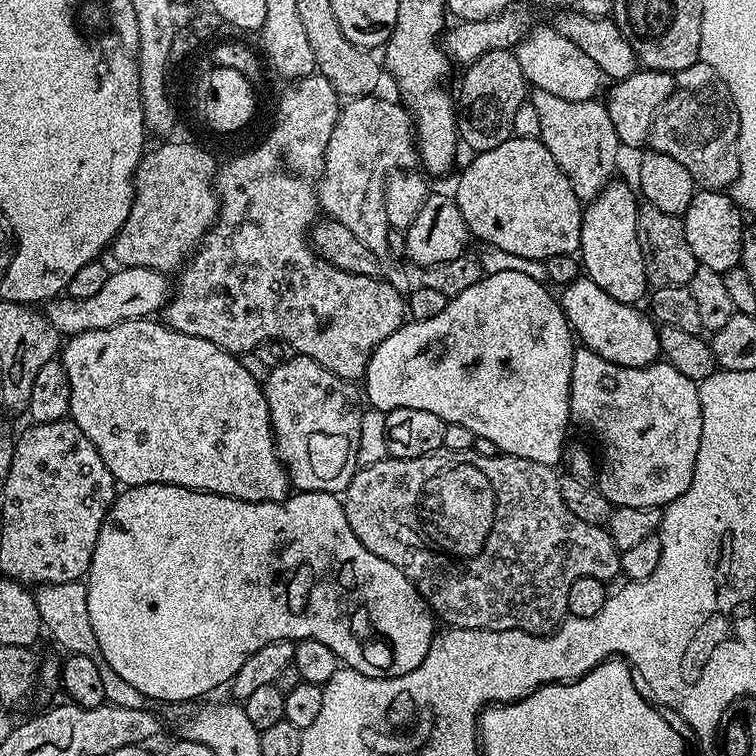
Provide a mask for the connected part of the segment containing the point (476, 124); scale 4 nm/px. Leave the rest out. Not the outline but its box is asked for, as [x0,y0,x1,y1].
[458,48,530,153]

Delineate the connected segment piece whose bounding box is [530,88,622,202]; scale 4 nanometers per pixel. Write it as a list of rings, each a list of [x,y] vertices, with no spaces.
[[[536,88],[530,96],[530,102],[534,110],[538,110],[538,118],[542,121],[538,138],[568,175],[574,186],[574,194],[582,202],[595,199],[608,187],[613,179],[612,167],[616,164],[616,155],[622,152],[622,145],[614,130],[614,122],[610,122],[608,109],[598,101],[596,98],[567,100],[542,88]]]

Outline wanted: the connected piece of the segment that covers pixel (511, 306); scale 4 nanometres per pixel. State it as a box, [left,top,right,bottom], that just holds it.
[362,270,574,466]

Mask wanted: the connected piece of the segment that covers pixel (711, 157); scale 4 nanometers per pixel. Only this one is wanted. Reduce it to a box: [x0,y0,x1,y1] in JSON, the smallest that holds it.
[650,62,740,190]

